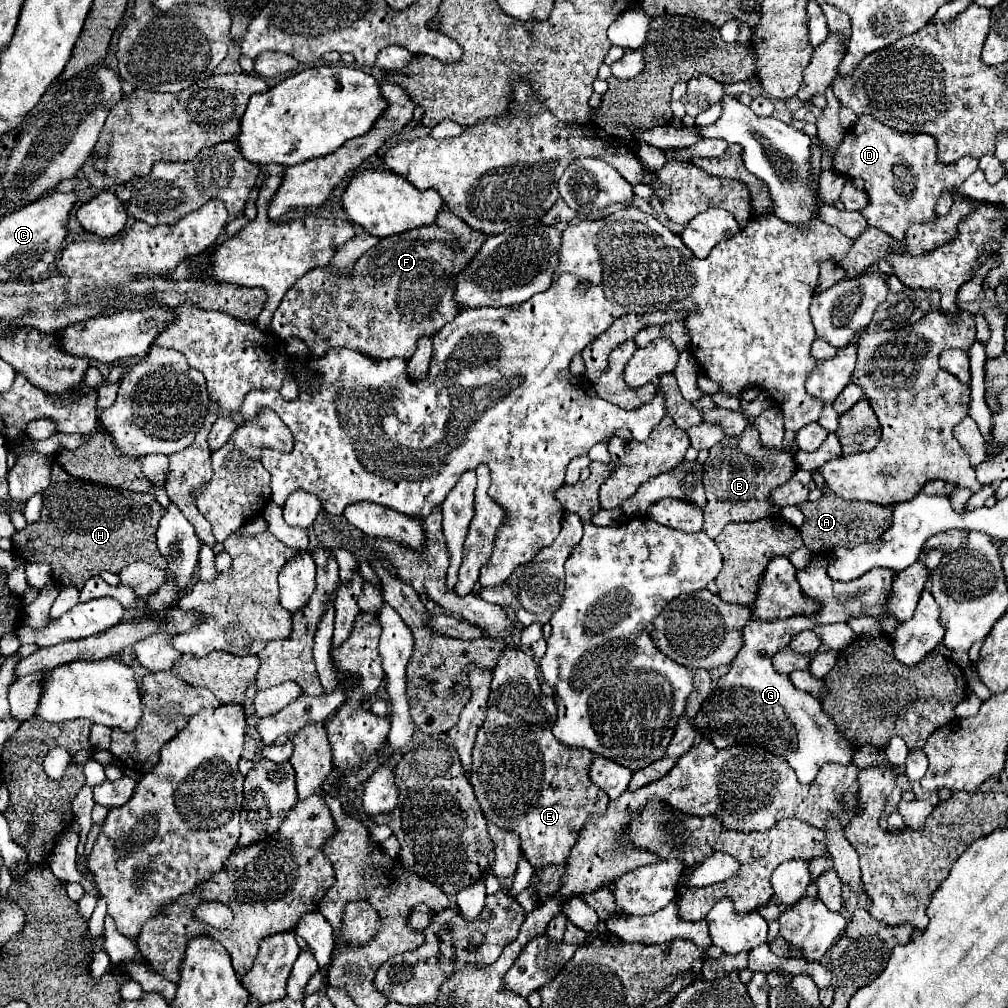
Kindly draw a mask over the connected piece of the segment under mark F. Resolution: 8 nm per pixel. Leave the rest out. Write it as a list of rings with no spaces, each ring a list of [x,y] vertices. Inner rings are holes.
[[[443,209],[429,227],[381,239],[357,259],[349,275],[339,273],[333,265],[305,273],[283,297],[271,327],[281,339],[303,339],[311,355],[325,355],[331,347],[347,347],[375,359],[409,359],[419,337],[435,335],[459,313],[461,307],[453,301],[457,275],[483,241],[481,231],[467,227],[449,209]]]

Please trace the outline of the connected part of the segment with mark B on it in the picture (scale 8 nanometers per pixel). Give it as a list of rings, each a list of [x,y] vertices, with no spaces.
[[[749,423],[745,431],[737,437],[723,437],[711,451],[705,461],[703,487],[707,495],[705,507],[705,523],[703,531],[715,539],[719,531],[733,521],[757,521],[763,517],[777,515],[779,511],[771,507],[769,493],[781,485],[785,485],[797,465],[791,455],[783,451],[769,451],[759,443],[759,431]]]

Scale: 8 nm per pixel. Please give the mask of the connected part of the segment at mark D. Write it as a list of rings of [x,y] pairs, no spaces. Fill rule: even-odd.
[[[861,115],[861,121],[845,135],[841,147],[833,157],[833,169],[845,177],[861,177],[865,181],[865,191],[869,193],[869,205],[861,211],[869,225],[889,233],[895,239],[903,239],[905,231],[913,223],[925,223],[935,219],[933,213],[935,201],[945,189],[953,189],[961,185],[971,173],[978,169],[978,160],[971,157],[962,157],[958,162],[945,165],[937,161],[937,141],[929,133],[901,133],[883,125],[881,121],[873,119],[871,115]]]

